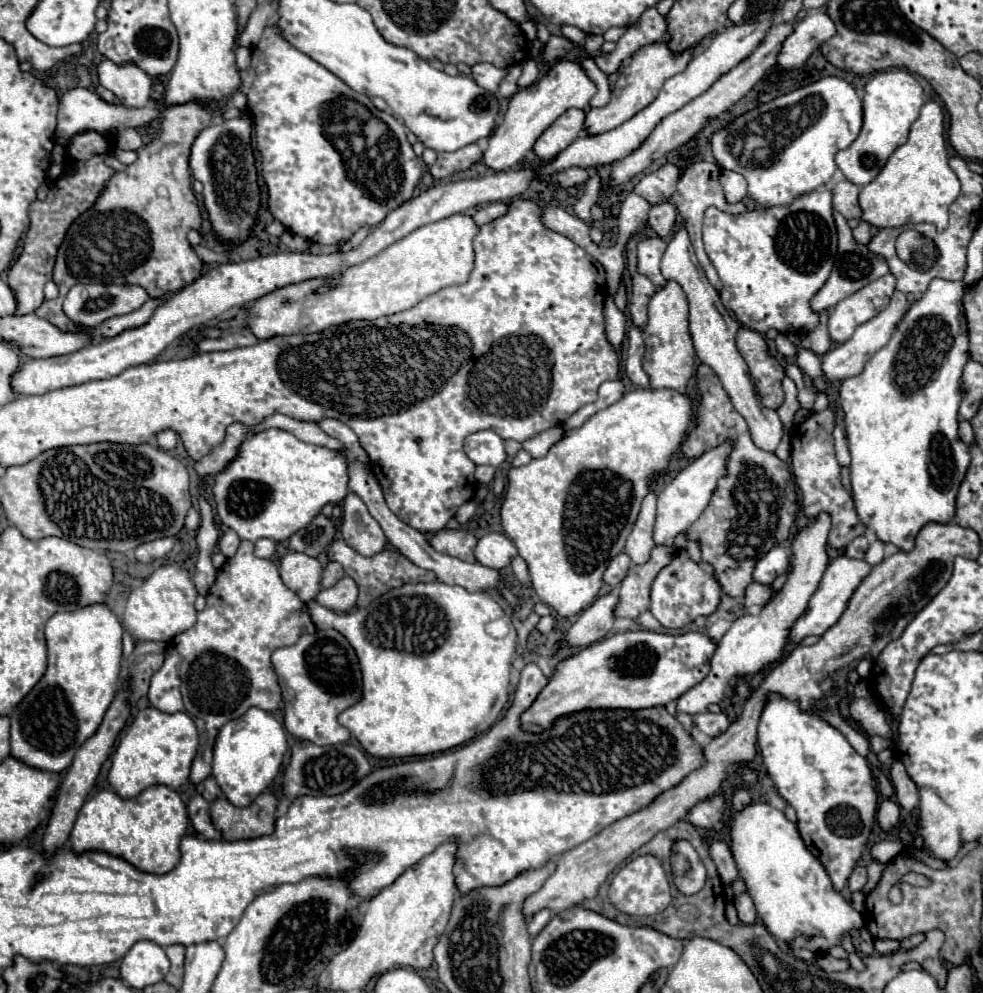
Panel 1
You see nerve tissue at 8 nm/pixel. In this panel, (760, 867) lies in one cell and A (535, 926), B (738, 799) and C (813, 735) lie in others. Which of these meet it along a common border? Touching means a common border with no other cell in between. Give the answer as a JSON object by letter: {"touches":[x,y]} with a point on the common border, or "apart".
{"A":"apart","B":{"touches":[744,807]},"C":{"touches":[817,857]}}

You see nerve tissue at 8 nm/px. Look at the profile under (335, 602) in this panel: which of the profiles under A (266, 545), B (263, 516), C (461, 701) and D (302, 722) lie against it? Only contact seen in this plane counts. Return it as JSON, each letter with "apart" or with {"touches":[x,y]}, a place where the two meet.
{"A":"apart","B":"apart","C":{"touches":[332,609]},"D":"apart"}

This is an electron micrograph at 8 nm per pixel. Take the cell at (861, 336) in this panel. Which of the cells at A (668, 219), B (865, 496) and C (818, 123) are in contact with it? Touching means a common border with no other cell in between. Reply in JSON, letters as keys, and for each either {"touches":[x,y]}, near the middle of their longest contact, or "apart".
{"A":"apart","B":{"touches":[877,350]},"C":"apart"}

